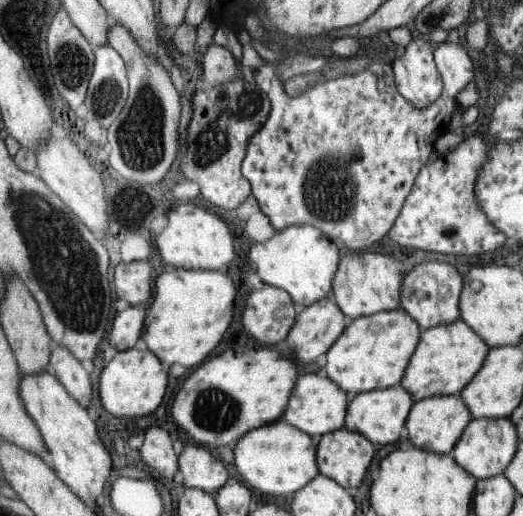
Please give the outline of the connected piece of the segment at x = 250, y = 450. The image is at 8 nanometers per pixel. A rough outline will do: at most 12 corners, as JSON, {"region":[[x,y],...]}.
{"region":[[289,423],[229,447],[239,476],[273,496],[319,474],[311,438]]}

